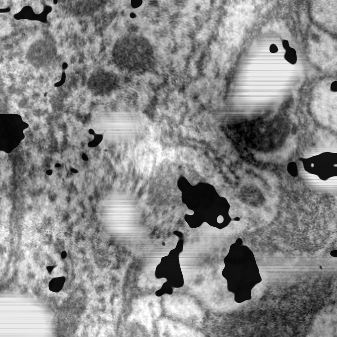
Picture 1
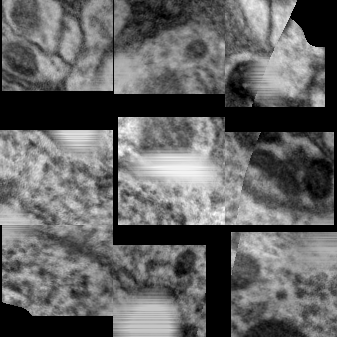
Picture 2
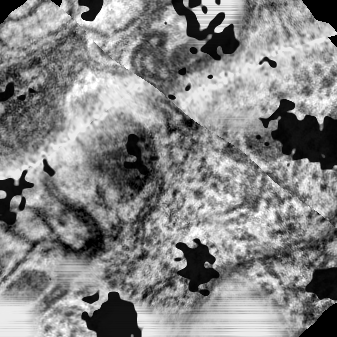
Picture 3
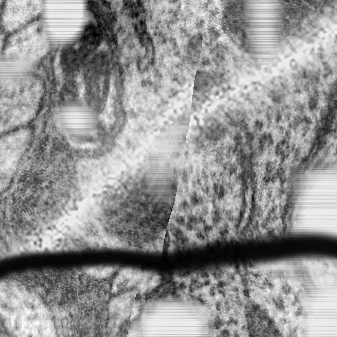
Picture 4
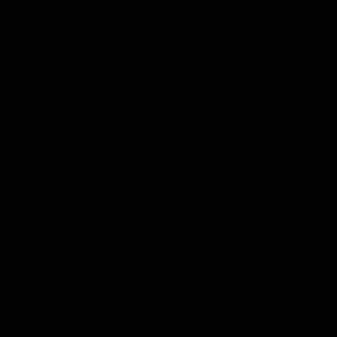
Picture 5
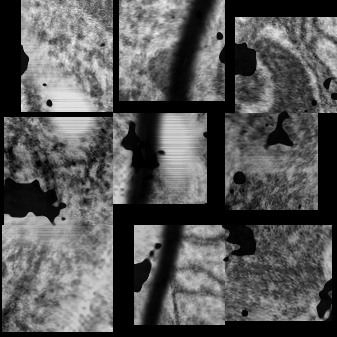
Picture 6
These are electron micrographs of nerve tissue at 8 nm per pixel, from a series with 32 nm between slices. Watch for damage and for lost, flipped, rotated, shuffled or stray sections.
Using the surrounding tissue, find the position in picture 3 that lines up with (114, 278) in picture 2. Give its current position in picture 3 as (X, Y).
(233, 225)

